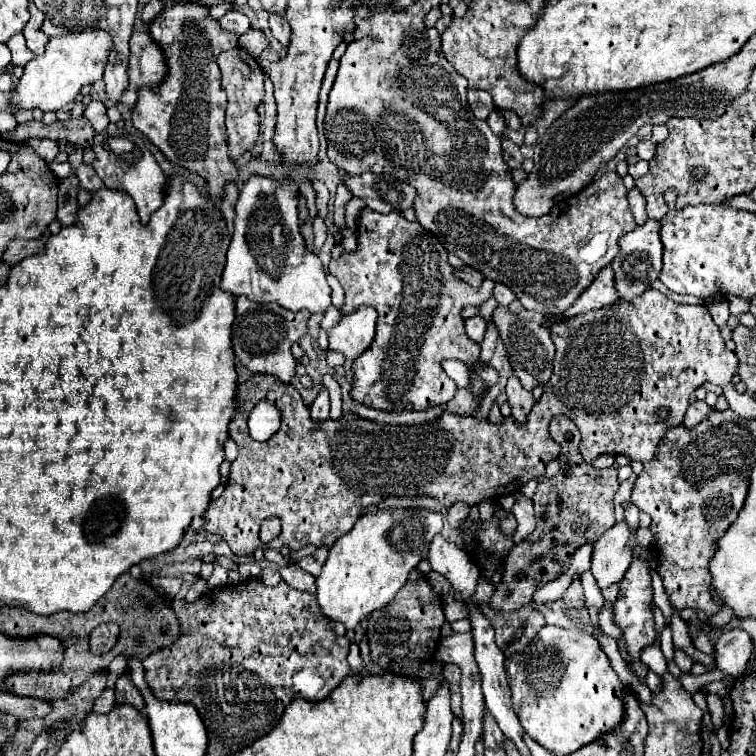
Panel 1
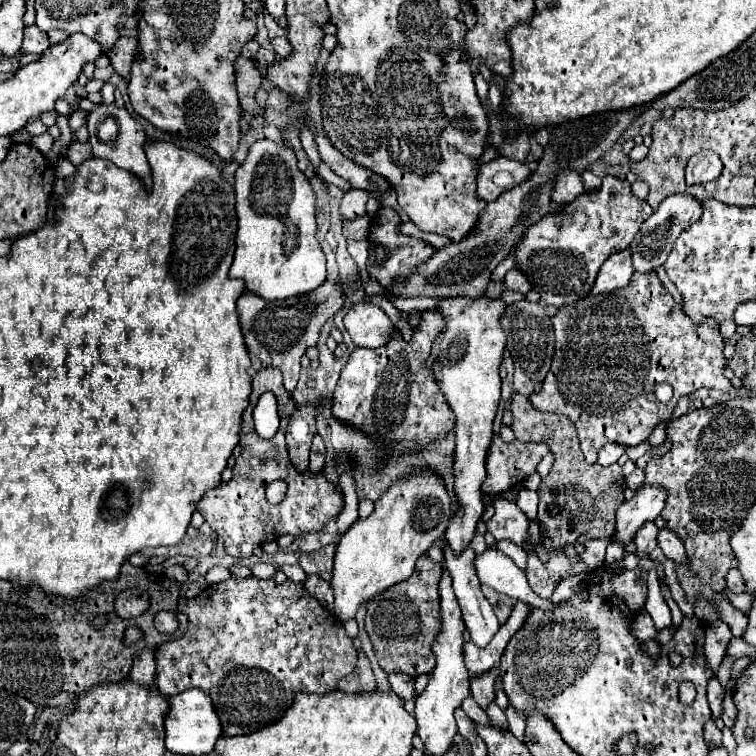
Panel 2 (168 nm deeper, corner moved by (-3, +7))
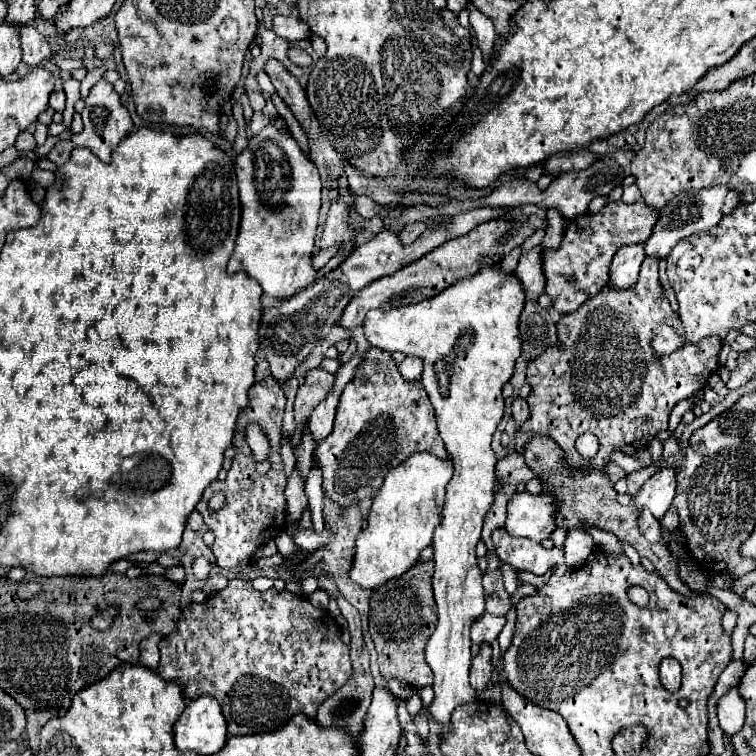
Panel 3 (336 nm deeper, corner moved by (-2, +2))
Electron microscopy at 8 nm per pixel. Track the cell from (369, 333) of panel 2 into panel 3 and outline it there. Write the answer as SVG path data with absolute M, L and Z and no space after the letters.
M487 266L485 270L481 270L481 274L465 278L457 282L455 286L449 286L441 294L429 300L423 300L419 304L409 304L405 308L395 308L389 312L369 310L363 322L363 332L371 346L381 348L385 352L403 352L407 356L419 356L421 360L425 360L425 370L423 370L421 380L427 380L423 382L423 386L435 408L441 438L455 466L455 474L451 482L447 484L443 522L435 528L435 534L433 534L433 548L435 548L433 592L435 592L439 622L425 646L425 660L431 666L433 676L435 676L433 680L435 698L429 710L431 710L433 720L441 726L449 724L451 714L457 706L465 702L473 702L473 698L477 698L475 690L469 684L469 666L471 666L469 628L471 628L471 622L485 612L485 598L483 598L483 586L481 586L481 570L475 558L475 546L481 540L483 518L489 512L489 506L493 504L497 456L491 450L491 436L497 430L497 424L505 408L501 386L511 378L515 360L521 354L517 322L519 322L519 314L523 306L525 306L525 292L519 280L513 274L501 272L499 266Z

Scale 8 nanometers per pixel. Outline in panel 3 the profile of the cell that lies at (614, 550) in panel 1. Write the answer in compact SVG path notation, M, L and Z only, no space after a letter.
M663 468L641 486L633 502L639 512L649 508L651 514L657 520L661 520L665 512L671 508L673 498L675 498L675 470Z

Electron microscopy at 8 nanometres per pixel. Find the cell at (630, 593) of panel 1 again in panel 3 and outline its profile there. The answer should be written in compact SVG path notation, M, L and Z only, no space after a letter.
M643 510L641 512L641 516L639 516L639 530L641 530L641 534L649 542L661 542L661 526L659 526L659 520L649 510Z

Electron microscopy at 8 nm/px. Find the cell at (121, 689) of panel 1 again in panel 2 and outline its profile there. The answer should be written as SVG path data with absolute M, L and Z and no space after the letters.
M144 649L134 657L134 669L130 671L130 679L142 685L154 685L154 675L156 675L154 649Z

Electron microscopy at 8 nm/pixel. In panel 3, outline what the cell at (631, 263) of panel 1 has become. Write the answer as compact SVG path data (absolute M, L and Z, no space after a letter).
M713 186L707 190L685 190L677 194L671 202L667 202L665 208L661 208L657 224L653 226L653 234L645 242L645 256L655 256L659 260L667 258L669 250L685 236L691 236L695 232L705 232L719 224L719 220L733 212L733 208L739 204L739 194L735 190L729 190L725 186Z

